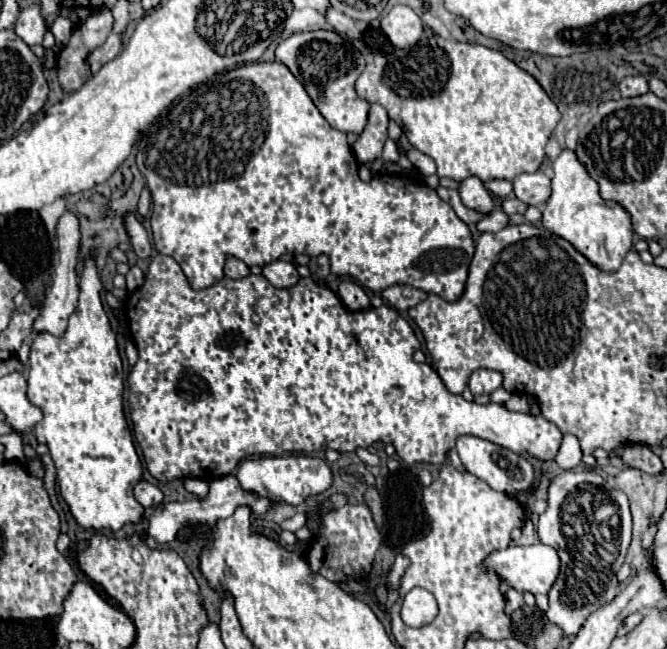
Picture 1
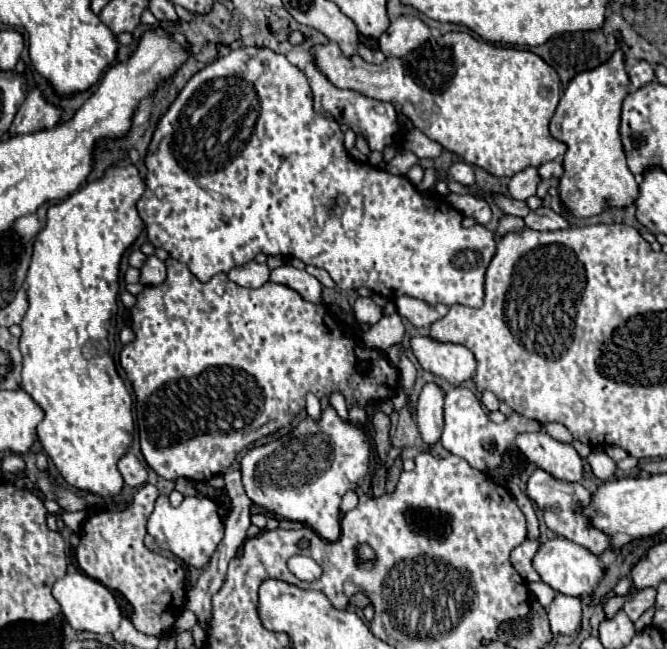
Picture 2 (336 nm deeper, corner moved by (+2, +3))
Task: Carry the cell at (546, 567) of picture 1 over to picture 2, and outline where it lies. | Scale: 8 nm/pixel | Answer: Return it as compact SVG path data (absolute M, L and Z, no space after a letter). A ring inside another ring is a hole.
M553 537L553 539L545 541L541 545L539 553L535 555L533 565L547 585L551 585L557 593L573 595L573 597L591 595L605 575L605 567L597 555L593 555L589 549L569 541L565 537Z

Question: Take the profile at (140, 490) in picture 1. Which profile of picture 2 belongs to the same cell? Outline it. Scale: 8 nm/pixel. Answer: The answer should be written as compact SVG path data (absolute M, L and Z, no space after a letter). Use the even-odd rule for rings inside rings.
M127 451L127 453L119 459L117 467L119 467L119 473L121 473L121 477L123 477L123 481L125 481L127 485L131 485L131 487L141 487L141 485L147 483L147 471L145 471L145 467L139 463L139 459L137 459L131 451Z

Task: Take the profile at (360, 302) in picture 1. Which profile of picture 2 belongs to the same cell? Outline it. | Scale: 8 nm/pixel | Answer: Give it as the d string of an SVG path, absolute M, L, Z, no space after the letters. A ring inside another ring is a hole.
M357 297L355 305L353 305L353 311L355 311L357 321L367 323L367 325L375 325L383 317L381 307L371 297Z

